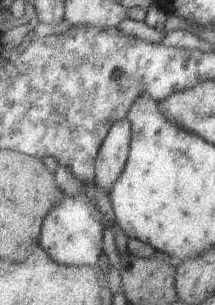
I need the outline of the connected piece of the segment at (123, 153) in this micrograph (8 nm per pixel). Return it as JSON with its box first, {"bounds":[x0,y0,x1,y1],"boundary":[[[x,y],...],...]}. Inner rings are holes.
{"bounds":[94,118,133,197],"boundary":[[[127,118],[113,126],[101,146],[94,180],[107,197],[111,194],[115,182],[123,176],[123,170],[129,162],[132,140],[133,125]]]}

